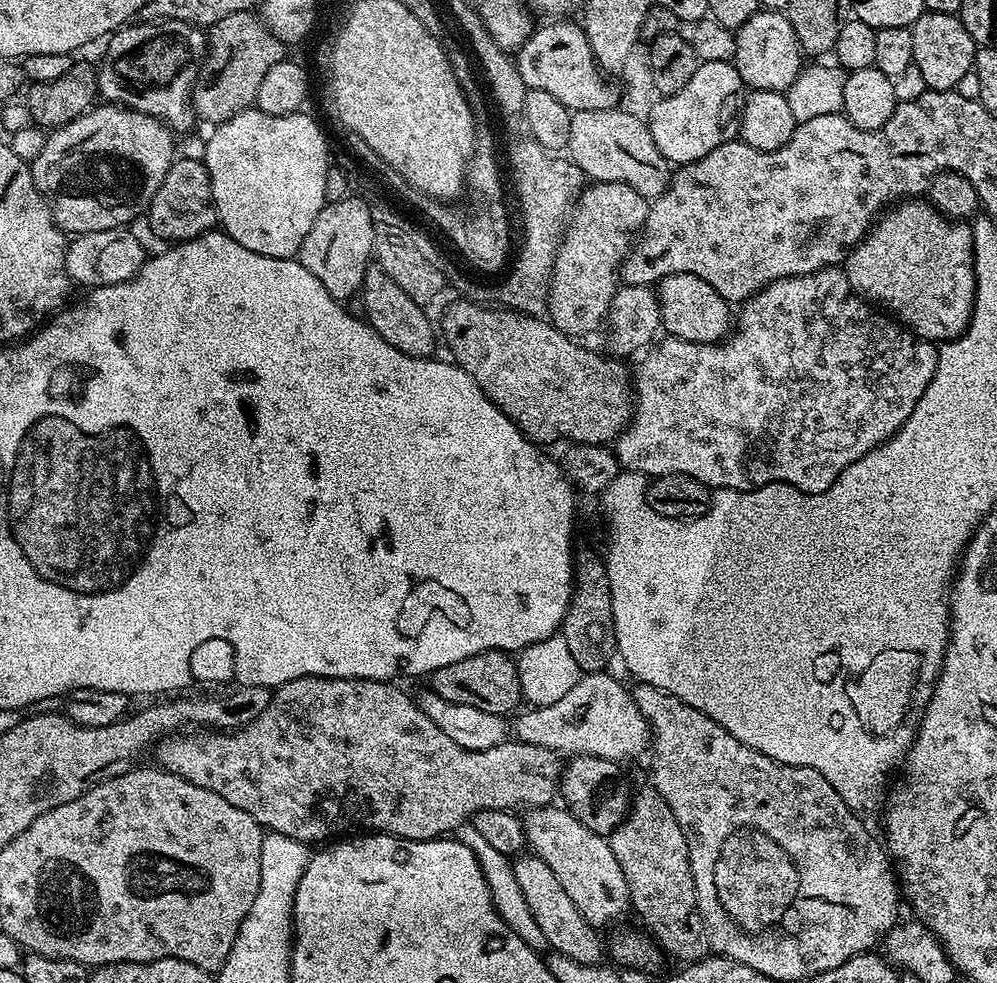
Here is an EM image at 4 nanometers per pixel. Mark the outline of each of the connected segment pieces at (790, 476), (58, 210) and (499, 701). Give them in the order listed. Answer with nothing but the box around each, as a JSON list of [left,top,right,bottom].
[[614,266,937,492],[30,103,176,234],[431,652,521,717]]

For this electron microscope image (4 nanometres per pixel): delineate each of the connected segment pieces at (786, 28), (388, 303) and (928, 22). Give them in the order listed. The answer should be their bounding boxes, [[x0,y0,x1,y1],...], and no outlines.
[[734,10,802,93],[360,265,438,357],[910,11,978,92]]

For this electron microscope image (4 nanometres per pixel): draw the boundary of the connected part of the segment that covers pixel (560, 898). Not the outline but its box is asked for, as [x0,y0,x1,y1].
[512,854,606,963]

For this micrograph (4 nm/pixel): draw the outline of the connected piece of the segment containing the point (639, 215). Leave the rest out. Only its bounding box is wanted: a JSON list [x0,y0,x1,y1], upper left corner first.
[547,182,650,338]

